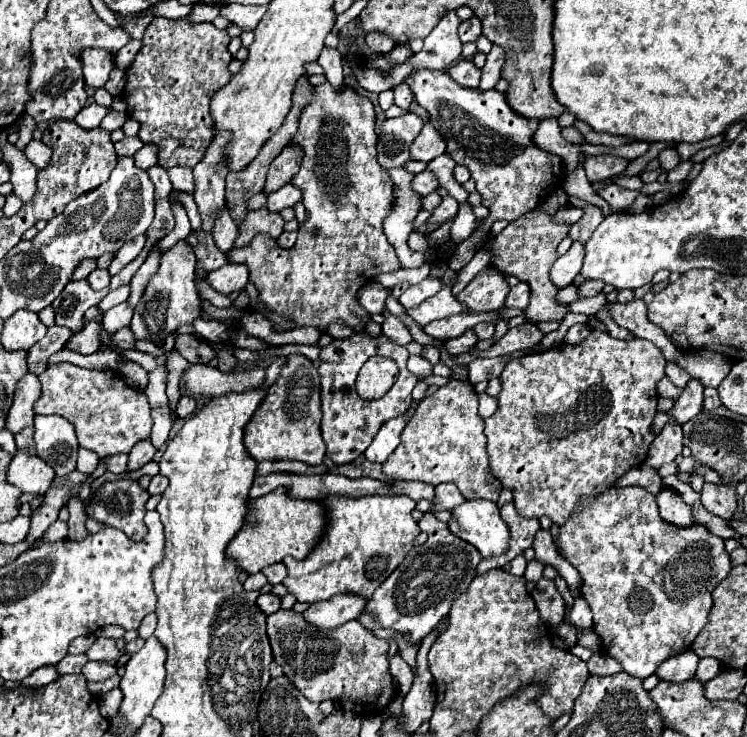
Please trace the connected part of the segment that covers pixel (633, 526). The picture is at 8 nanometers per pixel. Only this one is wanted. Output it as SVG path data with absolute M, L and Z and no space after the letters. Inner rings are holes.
M614 487L606 493L602 493L598 499L590 499L586 503L586 509L574 517L570 517L562 527L560 527L560 535L558 535L558 541L560 541L560 549L564 553L564 557L580 571L582 575L582 597L588 601L592 613L594 613L594 631L600 635L602 639L602 645L604 645L604 653L608 653L610 657L618 659L624 667L626 673L638 677L638 679L644 679L648 675L652 675L658 667L660 661L688 649L692 645L692 641L696 639L696 635L702 631L702 627L706 625L708 621L708 611L712 607L712 591L714 587L720 585L722 579L726 579L726 575L730 573L730 555L728 551L724 549L724 539L716 537L714 533L710 533L704 525L700 523L694 523L690 525L690 529L674 529L674 525L666 525L666 521L662 521L662 517L658 515L658 507L656 507L656 501L654 501L654 495L648 493L646 489L642 487Z

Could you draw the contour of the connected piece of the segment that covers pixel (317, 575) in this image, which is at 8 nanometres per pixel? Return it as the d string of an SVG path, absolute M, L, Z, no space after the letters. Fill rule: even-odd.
M368 495L360 499L324 497L322 501L328 505L326 535L306 559L298 561L294 557L284 557L288 577L282 583L288 589L288 593L292 593L302 603L330 599L338 593L356 593L356 595L362 595L364 599L370 599L374 589L382 585L382 581L386 581L386 577L402 563L406 553L414 547L416 537L420 535L418 523L410 515L412 509L416 507L416 501L412 501L410 497L390 497L390 495Z

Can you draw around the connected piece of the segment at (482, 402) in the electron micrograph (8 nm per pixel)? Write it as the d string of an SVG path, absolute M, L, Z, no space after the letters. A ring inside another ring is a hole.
M486 393L479 394L478 414L483 419L492 416L498 408L497 398L491 397Z

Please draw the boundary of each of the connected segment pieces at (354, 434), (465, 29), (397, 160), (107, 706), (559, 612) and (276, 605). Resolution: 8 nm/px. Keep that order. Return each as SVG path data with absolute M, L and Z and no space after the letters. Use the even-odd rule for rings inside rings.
M354 333L352 337L340 341L336 339L334 343L330 343L328 347L322 347L320 353L322 365L320 365L320 385L322 385L322 437L326 443L326 457L332 459L336 465L348 465L352 463L360 453L366 451L366 447L372 443L372 439L376 437L376 433L380 431L380 427L394 417L400 417L408 411L410 403L412 403L412 389L418 383L418 377L412 375L406 369L406 359L408 359L408 351L392 341L388 341L384 335L380 337L372 337L368 333ZM372 355L382 355L382 357L390 357L392 361L396 361L400 373L396 377L396 383L390 387L390 391L374 401L366 401L358 395L356 391L356 375L360 371L360 367L366 363L368 357Z
M470 17L470 19L462 21L460 27L458 27L458 33L460 33L462 43L476 41L476 37L480 35L480 31L482 31L482 29L480 29L480 21L478 21L478 17Z
M406 113L396 119L386 119L378 137L378 161L384 169L400 167L410 159L408 147L422 131L424 121L416 113Z
M116 687L112 691L108 691L104 697L102 697L102 707L104 707L104 713L106 717L114 717L118 713L118 705L122 703L122 691Z
M540 579L536 583L536 589L532 591L532 597L534 597L540 617L546 625L556 627L556 625L564 623L564 599L560 597L554 581Z
M272 593L260 595L260 597L258 597L258 607L262 609L262 613L272 615L274 611L280 609L280 597L278 597L278 595L272 595Z

